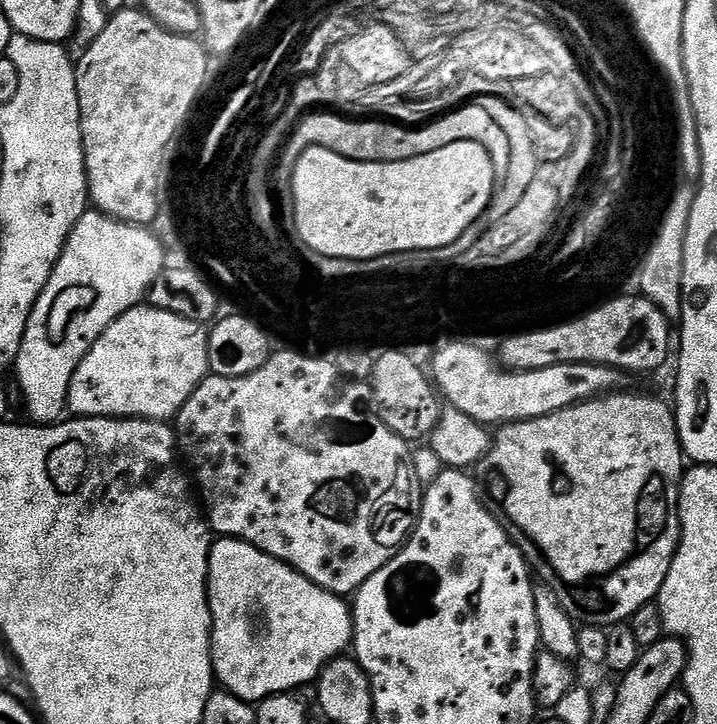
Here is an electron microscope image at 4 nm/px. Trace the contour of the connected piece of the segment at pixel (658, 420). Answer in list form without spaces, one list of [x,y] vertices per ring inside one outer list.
[[[617,390],[611,394],[605,394],[596,397],[594,400],[587,400],[584,404],[575,404],[566,410],[558,410],[549,416],[542,418],[534,418],[533,420],[519,420],[516,424],[505,424],[499,429],[500,432],[495,433],[494,439],[491,441],[490,447],[486,455],[481,458],[479,464],[474,469],[474,479],[482,493],[482,499],[489,512],[495,516],[496,521],[504,527],[508,537],[512,539],[518,546],[518,550],[528,561],[528,567],[534,573],[535,579],[539,581],[545,588],[549,588],[553,598],[562,606],[562,610],[566,610],[566,614],[575,620],[580,626],[611,626],[614,624],[623,624],[631,621],[632,615],[644,604],[653,603],[659,597],[660,587],[666,578],[666,574],[670,570],[670,562],[674,558],[676,548],[680,544],[680,484],[684,481],[684,473],[686,471],[686,457],[683,448],[680,446],[680,435],[676,429],[676,414],[671,407],[668,408],[660,400],[655,400],[652,396],[639,396],[636,392],[624,392],[625,390]]]

